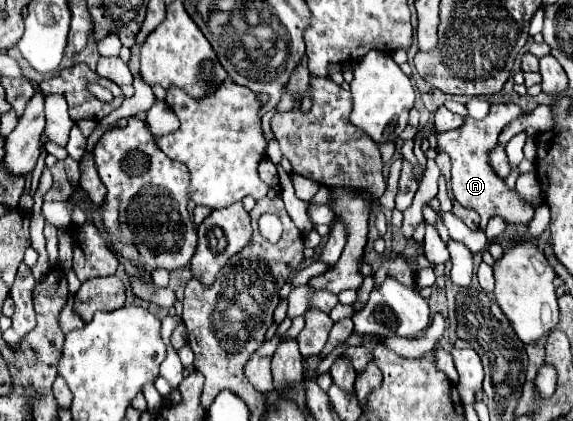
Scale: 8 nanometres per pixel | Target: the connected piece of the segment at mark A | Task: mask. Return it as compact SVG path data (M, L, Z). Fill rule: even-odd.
M499 103L491 105L491 111L483 119L473 119L473 117L463 117L463 125L453 129L453 131L437 131L437 149L445 151L451 157L451 189L455 199L467 207L475 209L481 217L483 227L487 221L495 215L503 217L507 223L515 225L527 225L531 221L531 205L523 203L517 195L517 191L507 189L505 181L499 179L493 169L489 167L487 153L497 145L497 137L503 131L503 127L513 121L515 117L521 115L521 107L515 103Z

